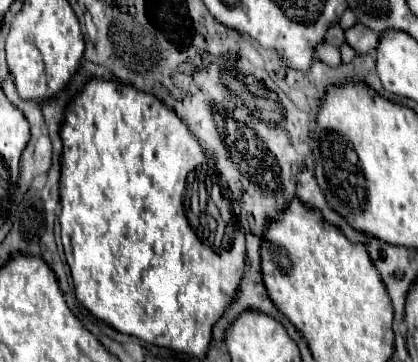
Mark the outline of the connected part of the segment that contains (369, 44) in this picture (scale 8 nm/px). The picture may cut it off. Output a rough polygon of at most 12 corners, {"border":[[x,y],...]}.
{"border":[[356,23],[344,31],[356,53],[374,51],[378,33]]}

